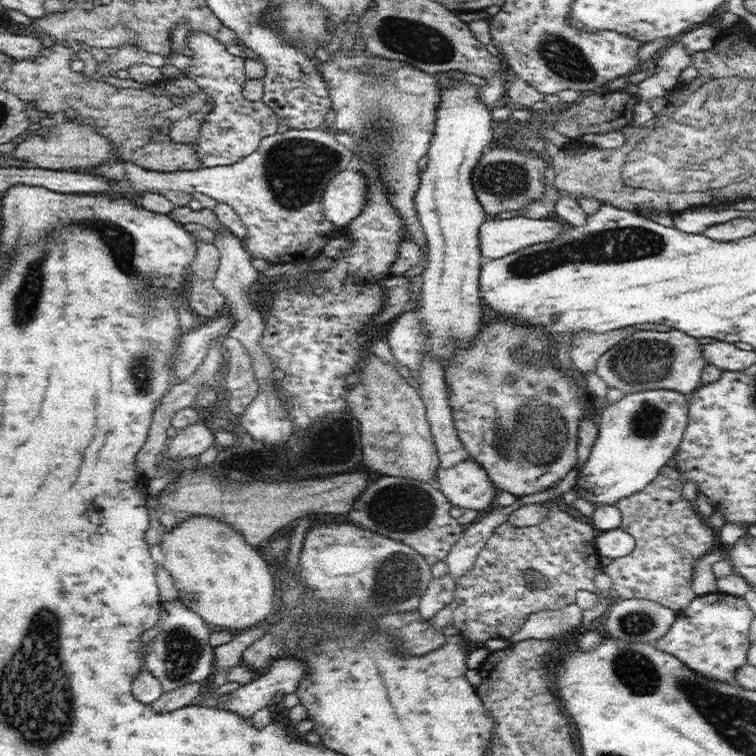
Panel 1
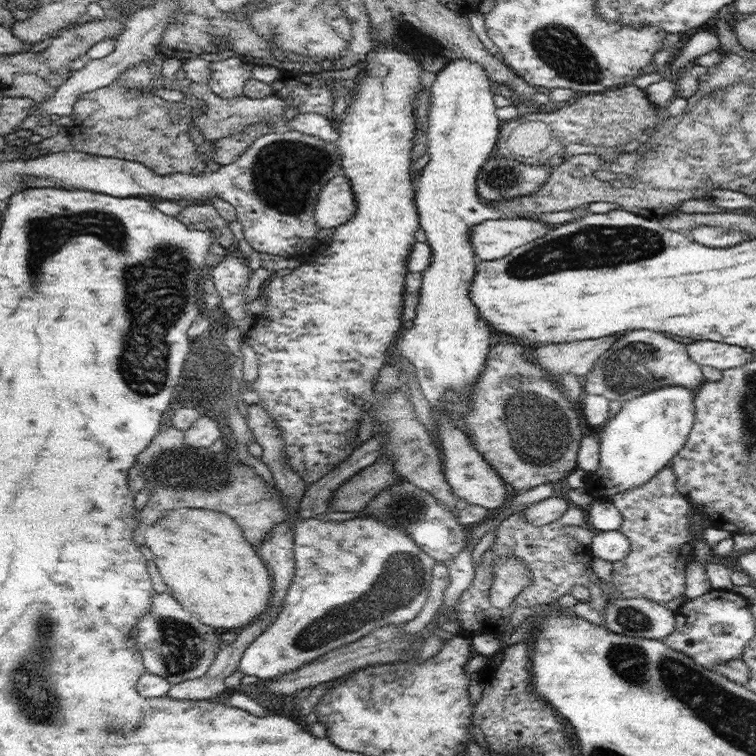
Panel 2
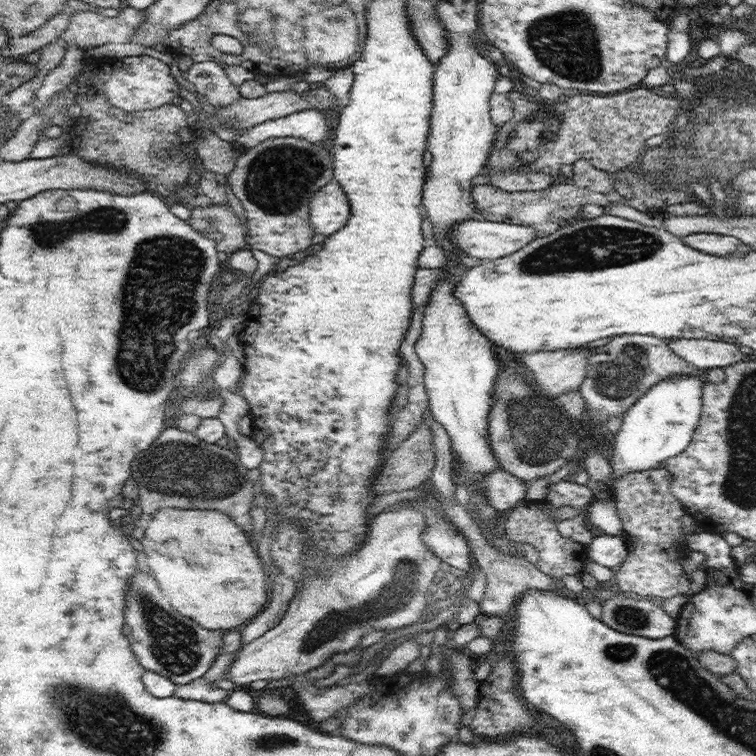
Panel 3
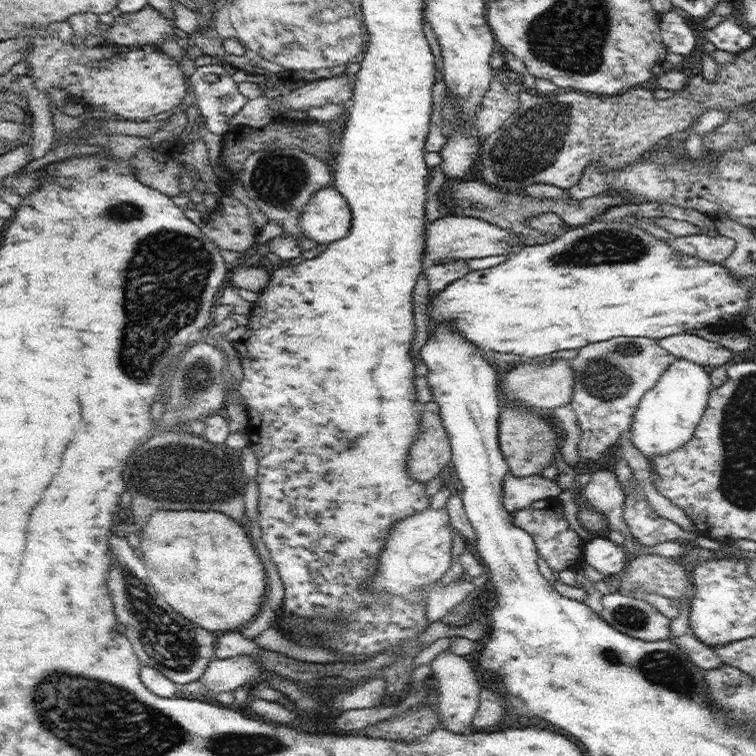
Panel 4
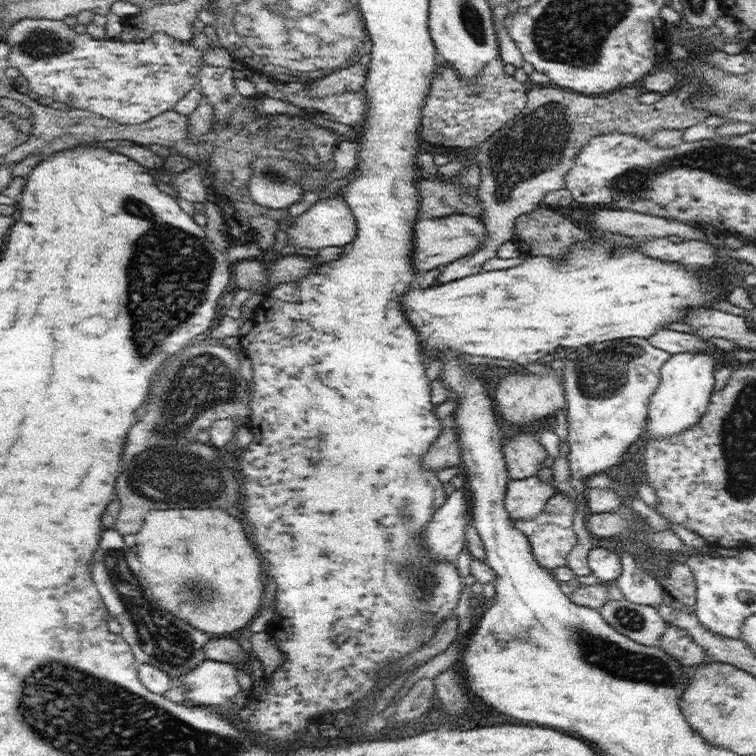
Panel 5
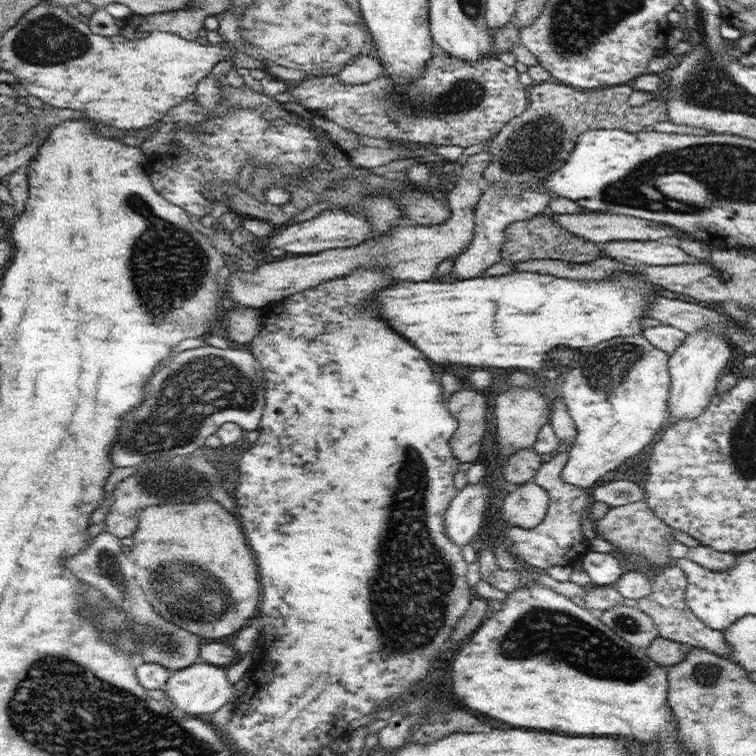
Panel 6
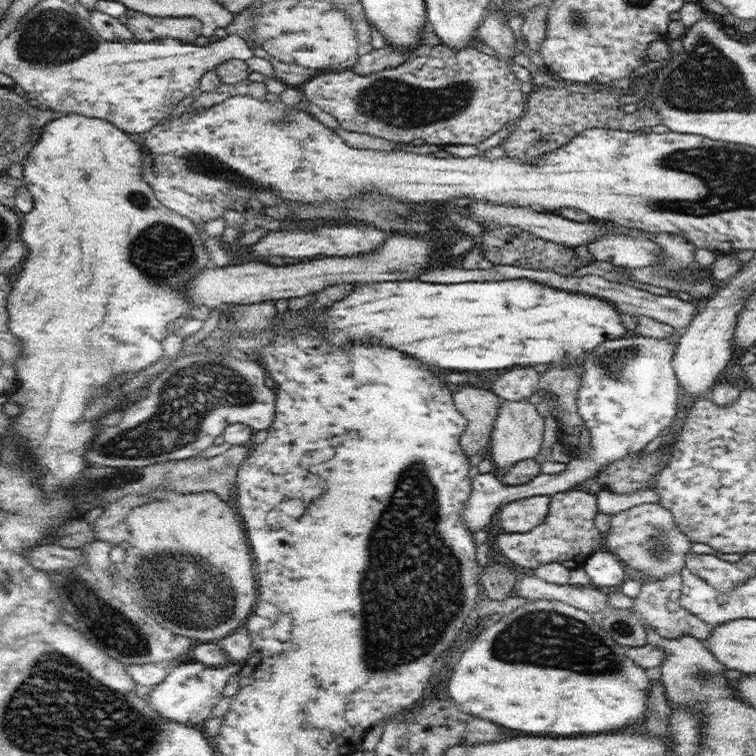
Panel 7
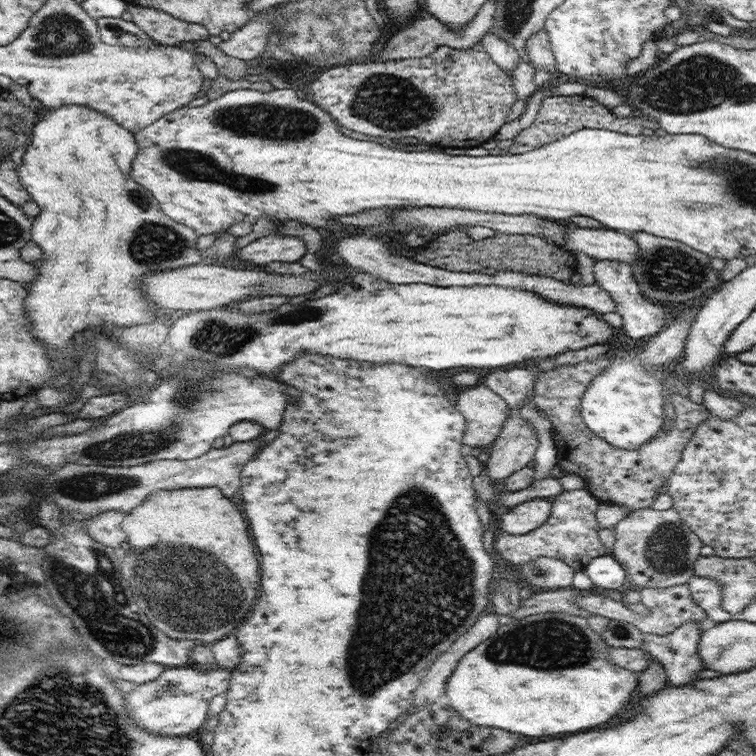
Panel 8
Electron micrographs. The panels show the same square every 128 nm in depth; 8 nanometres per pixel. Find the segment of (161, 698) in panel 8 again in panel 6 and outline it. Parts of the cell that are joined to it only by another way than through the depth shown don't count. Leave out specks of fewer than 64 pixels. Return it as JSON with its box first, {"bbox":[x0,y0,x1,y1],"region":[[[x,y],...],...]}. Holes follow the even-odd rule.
{"bbox":[163,662,236,715],"region":[[[208,662],[194,663],[186,668],[177,670],[168,677],[163,688],[169,699],[168,702],[172,702],[175,708],[187,715],[212,715],[221,706],[224,706],[229,701],[232,702],[236,698],[234,697],[234,684],[226,679],[226,671],[226,667],[216,666]]]}

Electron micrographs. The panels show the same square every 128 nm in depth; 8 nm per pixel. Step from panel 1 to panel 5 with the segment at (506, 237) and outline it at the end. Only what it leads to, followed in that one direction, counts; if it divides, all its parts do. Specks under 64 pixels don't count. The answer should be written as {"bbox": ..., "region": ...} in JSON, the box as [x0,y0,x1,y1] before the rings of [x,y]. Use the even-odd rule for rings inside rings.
{"bbox":[411,214,486,276],"region":[[[451,214],[443,217],[442,220],[418,218],[414,225],[414,248],[411,254],[411,261],[416,274],[421,276],[433,268],[443,267],[481,249],[486,233],[486,227],[480,218],[467,214]]]}

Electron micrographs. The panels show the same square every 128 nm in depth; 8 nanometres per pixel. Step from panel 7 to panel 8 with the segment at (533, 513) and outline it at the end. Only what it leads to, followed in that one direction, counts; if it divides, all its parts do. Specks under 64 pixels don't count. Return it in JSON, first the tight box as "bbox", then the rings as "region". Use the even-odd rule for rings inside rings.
{"bbox":[501,499,551,534],"region":[[[532,499],[516,505],[501,518],[506,533],[528,534],[542,526],[551,513],[551,499]]]}

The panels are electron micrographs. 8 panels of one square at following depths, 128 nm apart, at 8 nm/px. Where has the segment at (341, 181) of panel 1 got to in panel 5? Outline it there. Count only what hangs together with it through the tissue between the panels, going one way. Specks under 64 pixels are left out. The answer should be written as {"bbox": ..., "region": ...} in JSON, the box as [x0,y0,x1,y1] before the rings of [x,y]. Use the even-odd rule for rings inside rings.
{"bbox":[283,193,357,251],"region":[[[340,193],[330,199],[320,198],[310,209],[300,216],[294,217],[294,220],[295,222],[283,234],[286,235],[288,244],[295,246],[295,248],[317,251],[326,246],[342,247],[352,242],[357,235],[355,216]]]}

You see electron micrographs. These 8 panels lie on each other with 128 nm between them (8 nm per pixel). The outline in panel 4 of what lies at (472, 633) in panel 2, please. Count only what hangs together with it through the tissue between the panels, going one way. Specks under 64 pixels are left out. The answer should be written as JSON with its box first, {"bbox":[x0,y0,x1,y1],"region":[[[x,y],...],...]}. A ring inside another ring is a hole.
{"bbox":[512,498,585,574],"region":[[[551,498],[539,500],[536,507],[531,507],[528,510],[517,510],[512,515],[514,524],[526,530],[535,540],[537,552],[555,574],[561,570],[576,569],[582,560],[585,542],[574,530],[570,529],[568,521],[564,518],[564,509],[560,500]]]}

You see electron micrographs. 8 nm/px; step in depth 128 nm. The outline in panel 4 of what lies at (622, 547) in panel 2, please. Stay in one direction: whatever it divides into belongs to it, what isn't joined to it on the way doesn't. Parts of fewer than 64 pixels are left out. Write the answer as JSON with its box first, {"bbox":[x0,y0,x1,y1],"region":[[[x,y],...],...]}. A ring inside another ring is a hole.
{"bbox":[583,537,629,576],"region":[[[597,537],[585,542],[583,559],[604,576],[612,576],[626,567],[629,557],[621,546],[606,537]]]}

